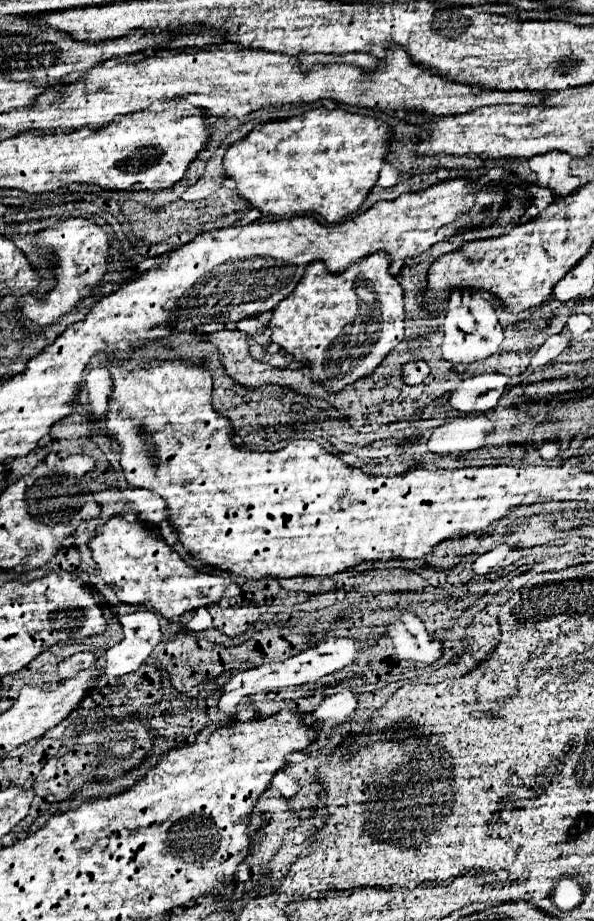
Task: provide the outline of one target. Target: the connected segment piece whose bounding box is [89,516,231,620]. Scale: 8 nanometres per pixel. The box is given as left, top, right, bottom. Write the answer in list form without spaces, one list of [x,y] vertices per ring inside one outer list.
[[[115,516],[105,526],[99,526],[97,536],[89,542],[89,548],[105,584],[115,590],[119,602],[137,606],[141,610],[159,612],[167,620],[201,606],[217,604],[231,586],[231,578],[199,572],[147,526],[141,522],[127,522],[121,516]]]

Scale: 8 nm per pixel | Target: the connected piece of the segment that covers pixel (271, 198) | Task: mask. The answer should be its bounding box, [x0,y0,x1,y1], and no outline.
[225,108,393,222]

